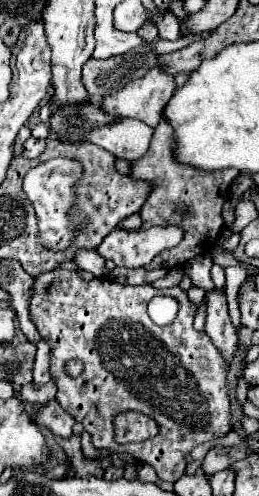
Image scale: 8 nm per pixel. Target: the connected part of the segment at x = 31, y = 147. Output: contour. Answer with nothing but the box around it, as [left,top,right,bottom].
[23,138,45,158]

